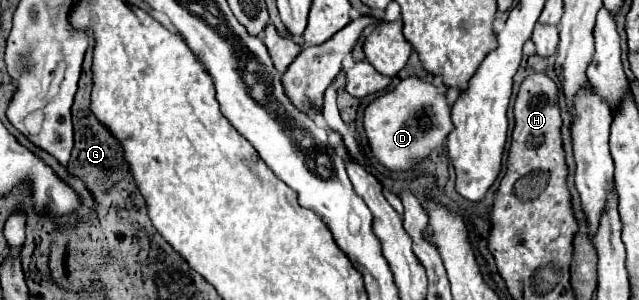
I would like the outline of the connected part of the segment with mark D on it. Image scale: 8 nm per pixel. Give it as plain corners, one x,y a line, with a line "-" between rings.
407,77
395,87
395,91
377,97
365,109
363,125
373,155
387,169
415,167
433,149
441,147
453,129
451,109
445,103
445,95
441,95
433,83
421,81
419,77

